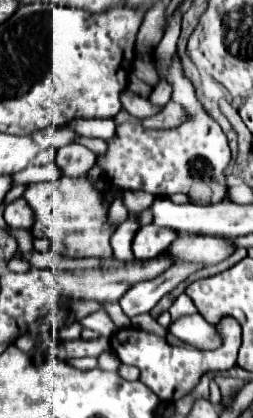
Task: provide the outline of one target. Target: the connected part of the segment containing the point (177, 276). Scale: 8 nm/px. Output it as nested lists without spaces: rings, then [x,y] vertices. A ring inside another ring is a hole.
[[[174,264],[170,266],[162,276],[150,280],[150,282],[138,282],[134,284],[128,294],[120,300],[120,306],[124,308],[124,314],[128,318],[134,318],[138,314],[150,312],[164,294],[172,292],[180,282],[184,282],[190,274],[198,272],[198,264]]]

